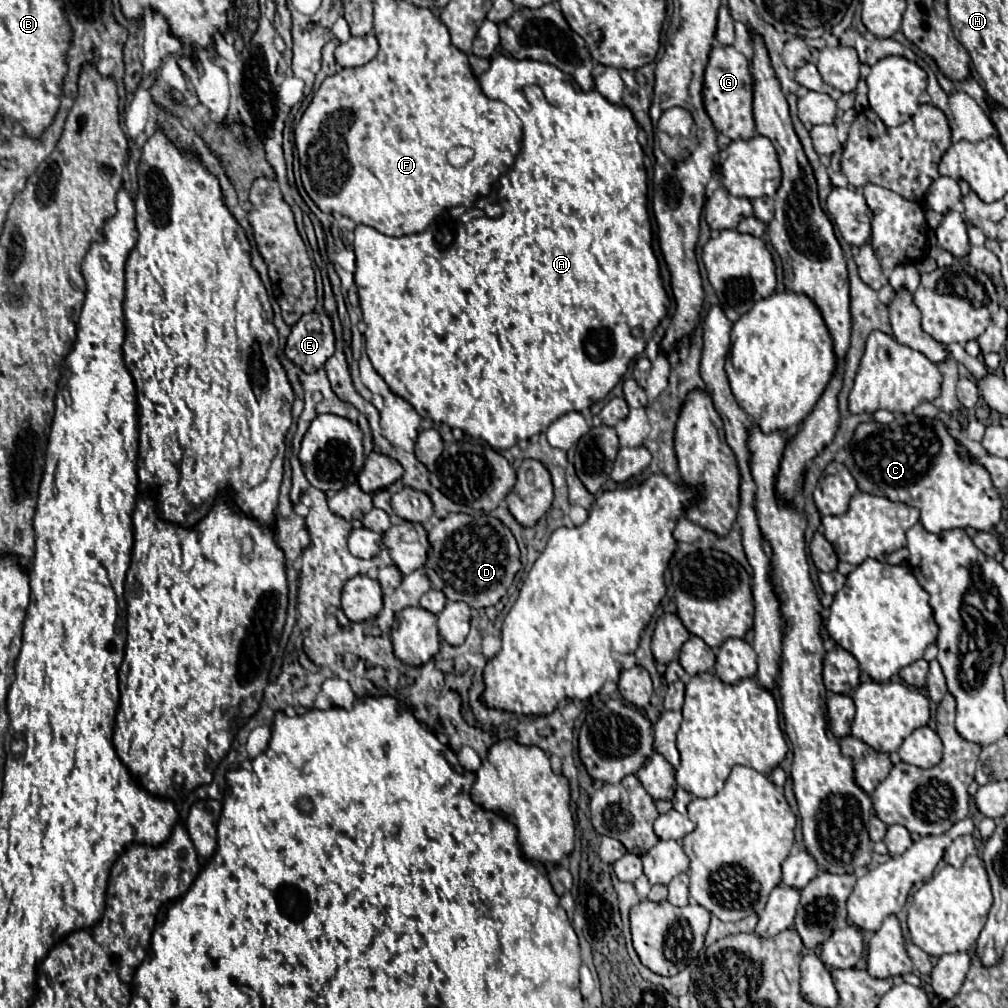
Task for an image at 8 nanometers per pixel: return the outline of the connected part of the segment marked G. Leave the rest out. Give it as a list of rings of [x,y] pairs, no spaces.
[[[715,44],[709,52],[709,60],[703,74],[703,106],[717,132],[731,140],[751,140],[755,136],[753,122],[753,76],[747,58],[733,46],[723,48]]]

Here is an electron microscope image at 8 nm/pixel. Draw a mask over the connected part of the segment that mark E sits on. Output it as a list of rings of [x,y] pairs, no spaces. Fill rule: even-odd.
[[[317,312],[303,316],[291,328],[285,352],[291,362],[307,374],[323,368],[335,352],[335,338],[329,316]]]

